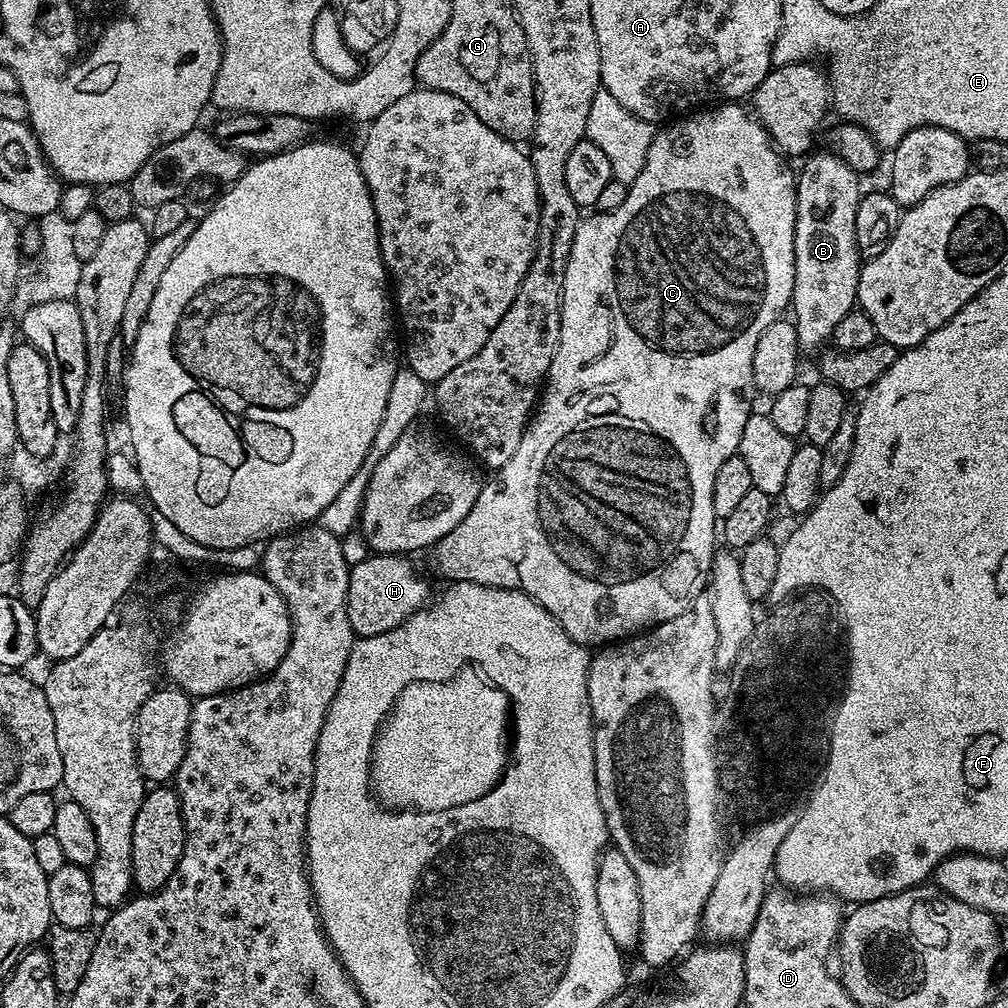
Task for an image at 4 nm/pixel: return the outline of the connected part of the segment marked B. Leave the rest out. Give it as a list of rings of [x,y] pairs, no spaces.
[[[827,150],[819,151],[813,151],[803,161],[805,164],[800,172],[798,168],[796,176],[796,269],[790,316],[796,326],[798,346],[804,354],[823,349],[831,341],[834,326],[857,307],[858,278],[862,267],[854,234],[854,218],[858,218],[858,202],[862,195],[861,177],[840,156]]]

